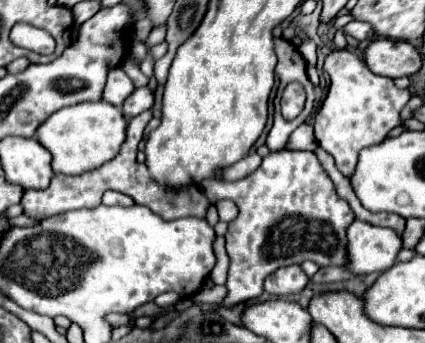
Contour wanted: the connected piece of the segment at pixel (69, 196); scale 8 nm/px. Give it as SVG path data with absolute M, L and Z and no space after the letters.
M146 110L128 120L128 136L126 136L120 152L108 164L102 164L100 168L84 172L80 176L56 174L46 190L26 190L22 196L22 202L20 202L24 208L24 214L34 220L44 220L48 216L64 214L68 210L96 208L96 206L100 206L100 200L106 190L116 190L116 192L122 192L122 194L134 198L136 204L148 206L154 214L158 214L164 220L174 220L174 218L184 218L184 216L206 216L210 202L204 198L204 194L198 190L198 186L186 184L182 188L170 188L170 186L166 188L164 184L150 178L146 164L136 162L138 142L142 140L142 132L144 132L146 124L150 122L150 118L152 118L152 112Z

